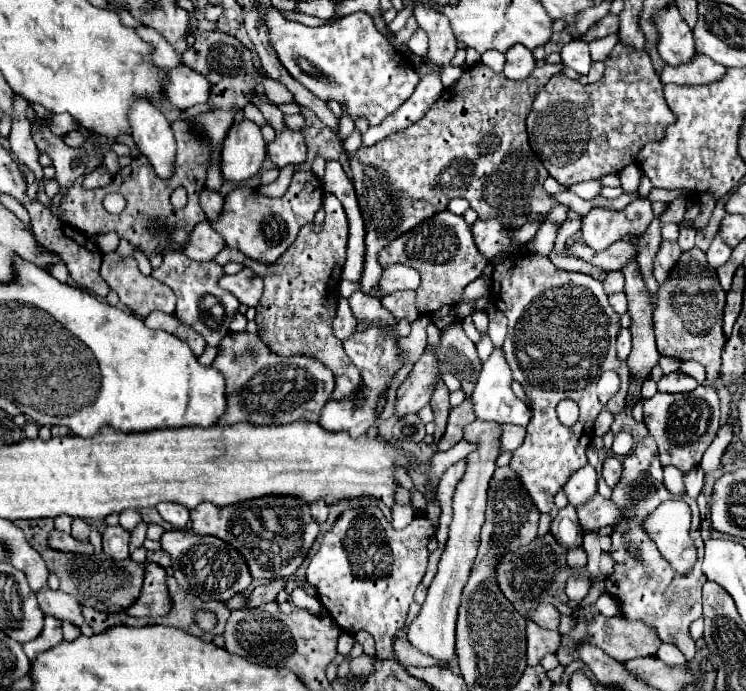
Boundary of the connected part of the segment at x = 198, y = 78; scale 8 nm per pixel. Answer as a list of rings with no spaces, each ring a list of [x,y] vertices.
[[[183,64],[169,70],[167,100],[177,108],[187,110],[195,104],[205,104],[209,100],[209,94],[211,94],[211,84],[203,74]]]

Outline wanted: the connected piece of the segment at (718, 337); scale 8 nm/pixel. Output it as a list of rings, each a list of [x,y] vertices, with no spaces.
[[[697,246],[683,252],[677,266],[673,268],[669,280],[659,286],[659,300],[653,312],[655,340],[661,356],[671,356],[677,360],[695,360],[705,366],[707,380],[713,384],[719,378],[721,350],[725,344],[723,326],[725,292],[719,286],[717,272],[705,260],[705,252]]]

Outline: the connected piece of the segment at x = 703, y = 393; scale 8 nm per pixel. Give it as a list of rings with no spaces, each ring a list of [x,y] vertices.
[[[701,384],[687,394],[657,392],[653,398],[645,400],[643,412],[645,426],[649,434],[657,440],[661,464],[675,466],[681,472],[689,472],[701,462],[703,452],[709,448],[719,430],[719,398],[709,384]]]

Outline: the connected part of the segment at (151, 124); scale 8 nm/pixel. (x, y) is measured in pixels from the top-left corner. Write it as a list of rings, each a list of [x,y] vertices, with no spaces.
[[[137,100],[131,104],[129,112],[133,140],[139,152],[151,162],[155,174],[161,180],[167,180],[175,168],[175,138],[171,132],[171,124],[167,118],[145,100]]]

